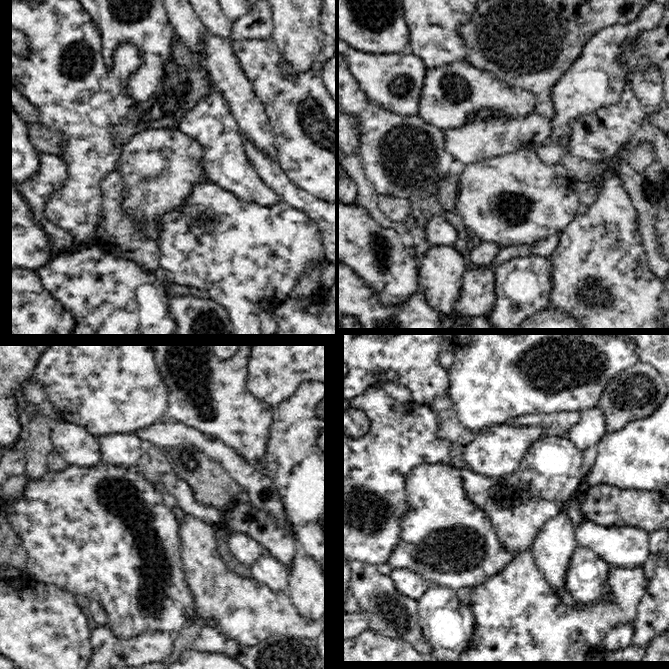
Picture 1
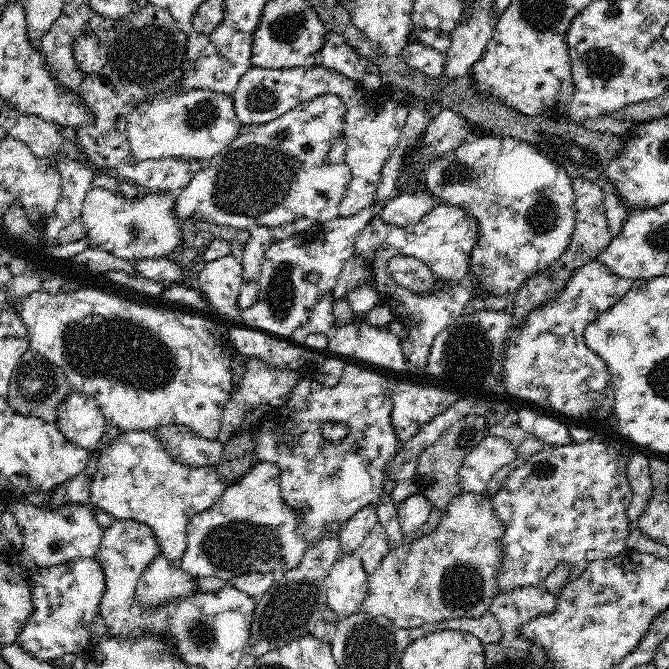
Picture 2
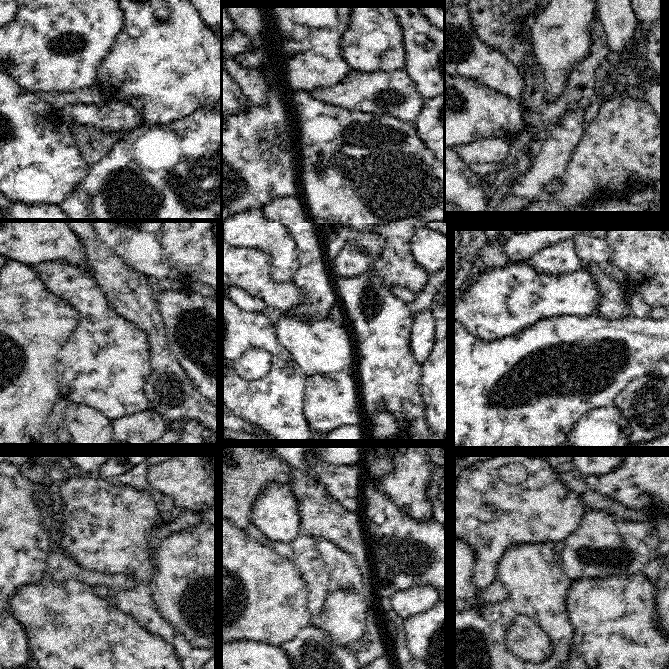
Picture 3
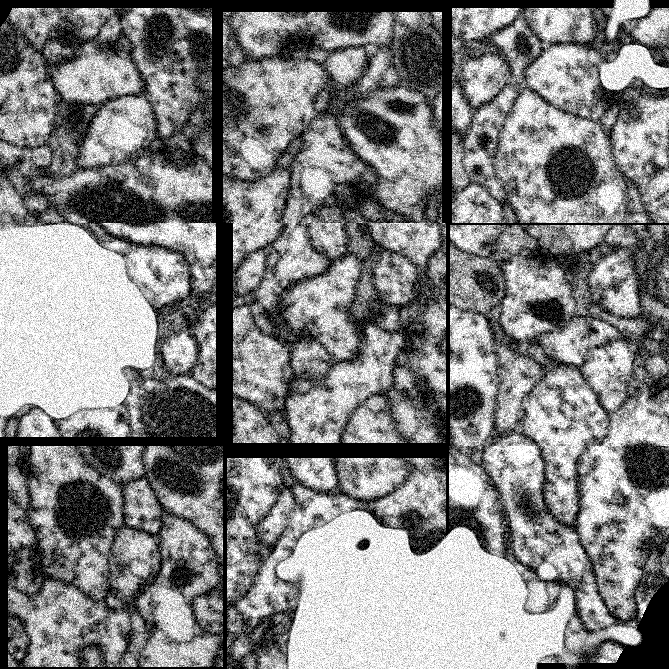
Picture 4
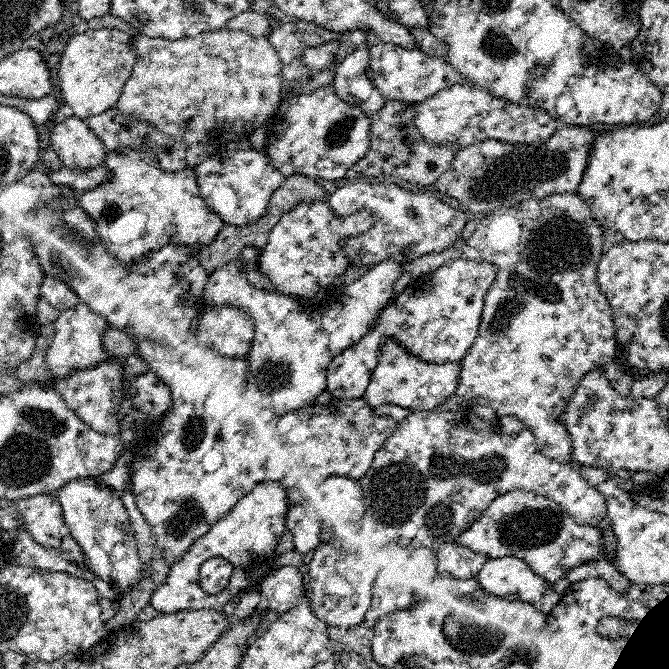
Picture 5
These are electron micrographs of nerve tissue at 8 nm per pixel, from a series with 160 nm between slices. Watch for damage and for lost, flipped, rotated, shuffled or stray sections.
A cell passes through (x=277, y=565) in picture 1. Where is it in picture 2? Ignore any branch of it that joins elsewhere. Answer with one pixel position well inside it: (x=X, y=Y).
(x=327, y=483)

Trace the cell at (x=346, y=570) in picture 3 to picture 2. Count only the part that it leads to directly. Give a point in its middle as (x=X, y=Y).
(x=351, y=536)

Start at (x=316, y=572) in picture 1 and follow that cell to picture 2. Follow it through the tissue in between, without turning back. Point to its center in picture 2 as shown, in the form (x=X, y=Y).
(x=345, y=589)

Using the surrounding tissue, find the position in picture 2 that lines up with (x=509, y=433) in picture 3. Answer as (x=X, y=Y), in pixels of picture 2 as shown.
(x=156, y=412)

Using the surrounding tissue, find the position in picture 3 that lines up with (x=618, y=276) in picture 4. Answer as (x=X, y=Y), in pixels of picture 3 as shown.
(x=118, y=531)

